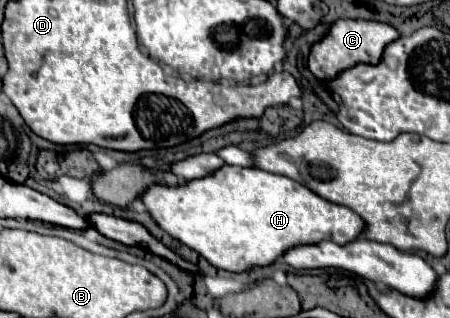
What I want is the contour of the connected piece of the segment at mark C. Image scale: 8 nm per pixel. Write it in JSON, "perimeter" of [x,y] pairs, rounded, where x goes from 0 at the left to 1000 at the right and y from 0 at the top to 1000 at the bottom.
{"perimeter":[[[756,60],[738,79],[729,110],[693,148],[693,167],[684,186],[684,217],[711,255],[747,248],[747,236],[756,236],[760,223],[769,223],[796,198],[822,198],[822,204],[844,198],[853,148],[867,142],[871,129],[880,129],[884,116],[889,116],[884,97],[876,85],[867,85],[862,72],[809,66],[809,60]]]}

